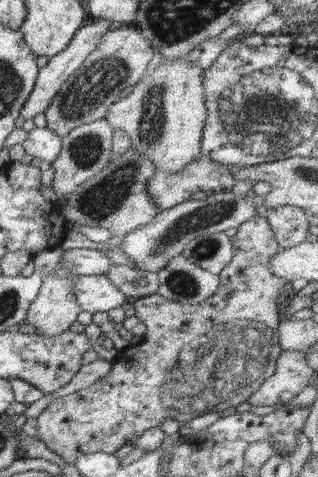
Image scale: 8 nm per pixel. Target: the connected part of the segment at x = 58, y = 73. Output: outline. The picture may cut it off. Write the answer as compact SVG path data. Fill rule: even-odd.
M101 18L98 22L81 27L77 30L75 36L73 36L73 40L69 42L69 46L67 46L65 50L59 52L55 57L50 58L49 63L39 69L33 90L27 102L25 102L23 108L20 110L20 116L23 120L26 120L30 124L35 116L39 116L39 114L45 112L45 109L51 104L52 98L55 98L55 95L61 90L61 87L67 82L71 74L83 65L83 62L87 60L87 56L99 46L101 38L109 31L108 26L110 23L109 20L103 20Z

